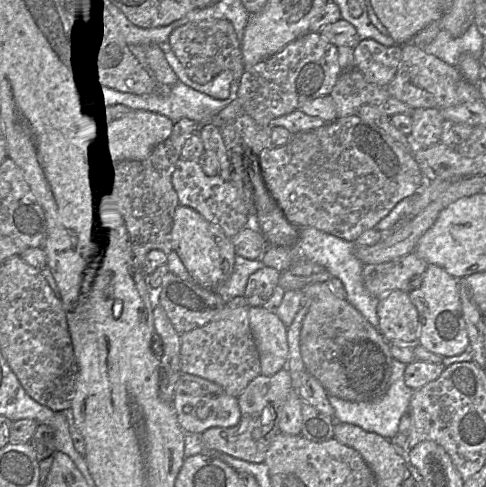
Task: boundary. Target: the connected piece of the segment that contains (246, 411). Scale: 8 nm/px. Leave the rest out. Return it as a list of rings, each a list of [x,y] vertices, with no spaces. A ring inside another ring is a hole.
[[[287,368],[272,376],[260,374],[255,377],[237,397],[241,413],[238,424],[233,427],[211,427],[205,430],[201,434],[205,449],[248,462],[263,463],[272,439],[279,433],[282,408],[292,390],[293,380]]]

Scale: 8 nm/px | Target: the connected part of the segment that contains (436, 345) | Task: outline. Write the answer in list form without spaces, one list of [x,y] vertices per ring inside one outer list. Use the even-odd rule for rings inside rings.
[[[428,264],[421,275],[419,287],[413,288],[408,294],[418,311],[418,344],[443,357],[456,356],[469,349],[467,328],[462,316],[458,279],[439,266]]]

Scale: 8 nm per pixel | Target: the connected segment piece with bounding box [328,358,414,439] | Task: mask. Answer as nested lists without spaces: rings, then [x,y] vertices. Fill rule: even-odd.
[[[393,358],[389,388],[379,399],[353,402],[328,395],[328,401],[334,409],[335,422],[354,424],[367,432],[374,432],[386,439],[394,437],[398,433],[398,424],[402,415],[408,411],[410,399],[414,392],[404,381],[406,365]]]

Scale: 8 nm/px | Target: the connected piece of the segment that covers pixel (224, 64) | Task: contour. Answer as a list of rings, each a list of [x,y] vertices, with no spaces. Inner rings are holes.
[[[226,19],[189,22],[175,29],[169,41],[189,78],[198,84],[210,82],[224,70],[232,71],[235,79],[241,79],[243,75],[245,68],[241,41],[238,40],[232,23]]]

